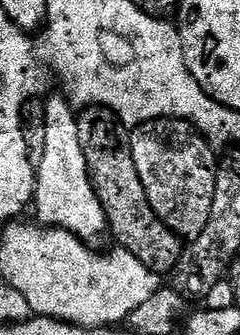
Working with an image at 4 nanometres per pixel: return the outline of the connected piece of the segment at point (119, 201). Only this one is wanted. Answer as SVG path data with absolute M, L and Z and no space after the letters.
M94 107L78 113L78 130L90 182L102 204L102 217L110 224L117 244L136 255L136 259L145 262L155 273L169 274L184 245L178 234L160 220L156 211L152 211L152 203L148 203L144 183L140 183L136 163L132 163L127 130L117 120Z

